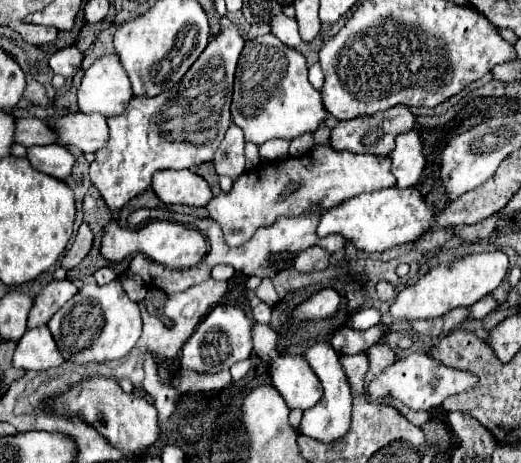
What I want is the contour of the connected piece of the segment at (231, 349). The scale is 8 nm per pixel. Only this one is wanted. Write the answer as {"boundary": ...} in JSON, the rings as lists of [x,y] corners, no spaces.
{"boundary":[[[219,305],[215,307],[195,329],[181,353],[181,369],[195,373],[219,373],[231,369],[237,361],[245,361],[253,353],[251,331],[255,321],[247,317],[239,307]]]}

